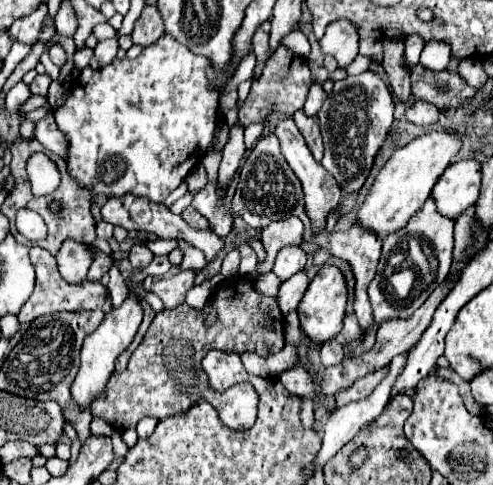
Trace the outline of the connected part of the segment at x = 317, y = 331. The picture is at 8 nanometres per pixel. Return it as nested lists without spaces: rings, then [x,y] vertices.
[[[322,267],[318,275],[312,279],[308,285],[300,305],[298,305],[298,317],[300,319],[300,329],[302,333],[310,339],[312,345],[322,345],[338,335],[338,329],[342,329],[342,319],[348,303],[348,293],[346,293],[346,281],[344,275],[340,273],[338,267]]]

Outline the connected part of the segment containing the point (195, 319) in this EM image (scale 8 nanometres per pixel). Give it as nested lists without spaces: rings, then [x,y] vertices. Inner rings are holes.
[[[236,277],[232,281],[226,279],[212,293],[204,311],[198,313],[184,303],[176,309],[166,309],[154,317],[142,343],[132,353],[126,371],[122,371],[122,373],[114,371],[110,375],[108,385],[106,385],[106,393],[102,397],[96,397],[94,405],[92,405],[92,415],[102,417],[110,425],[122,425],[122,427],[134,427],[142,417],[166,419],[170,415],[176,415],[180,411],[190,409],[194,401],[198,401],[200,397],[206,399],[206,395],[210,395],[214,391],[208,387],[208,377],[200,369],[200,361],[208,351],[212,351],[212,349],[218,349],[218,351],[254,351],[254,353],[266,357],[266,355],[278,353],[282,347],[284,347],[284,319],[282,319],[282,313],[278,309],[276,297],[260,295],[252,287],[252,281],[248,281],[244,277]],[[212,307],[218,311],[218,321],[216,321],[216,325],[206,327],[204,317],[208,315],[208,311]]]

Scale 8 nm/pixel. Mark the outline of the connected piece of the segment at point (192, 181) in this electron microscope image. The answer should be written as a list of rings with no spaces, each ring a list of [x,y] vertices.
[[[200,163],[200,165],[198,165],[196,169],[192,169],[190,175],[188,175],[188,189],[200,189],[200,187],[206,185],[206,181],[208,181],[206,169],[204,169],[204,165]]]

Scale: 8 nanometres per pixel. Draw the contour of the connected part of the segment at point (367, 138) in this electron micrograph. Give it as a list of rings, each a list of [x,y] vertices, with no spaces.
[[[366,71],[356,77],[346,77],[344,81],[336,81],[334,89],[328,97],[328,103],[318,111],[320,133],[324,139],[324,157],[322,167],[338,181],[340,189],[346,193],[356,193],[364,185],[372,161],[380,151],[394,115],[392,93],[380,75]]]

